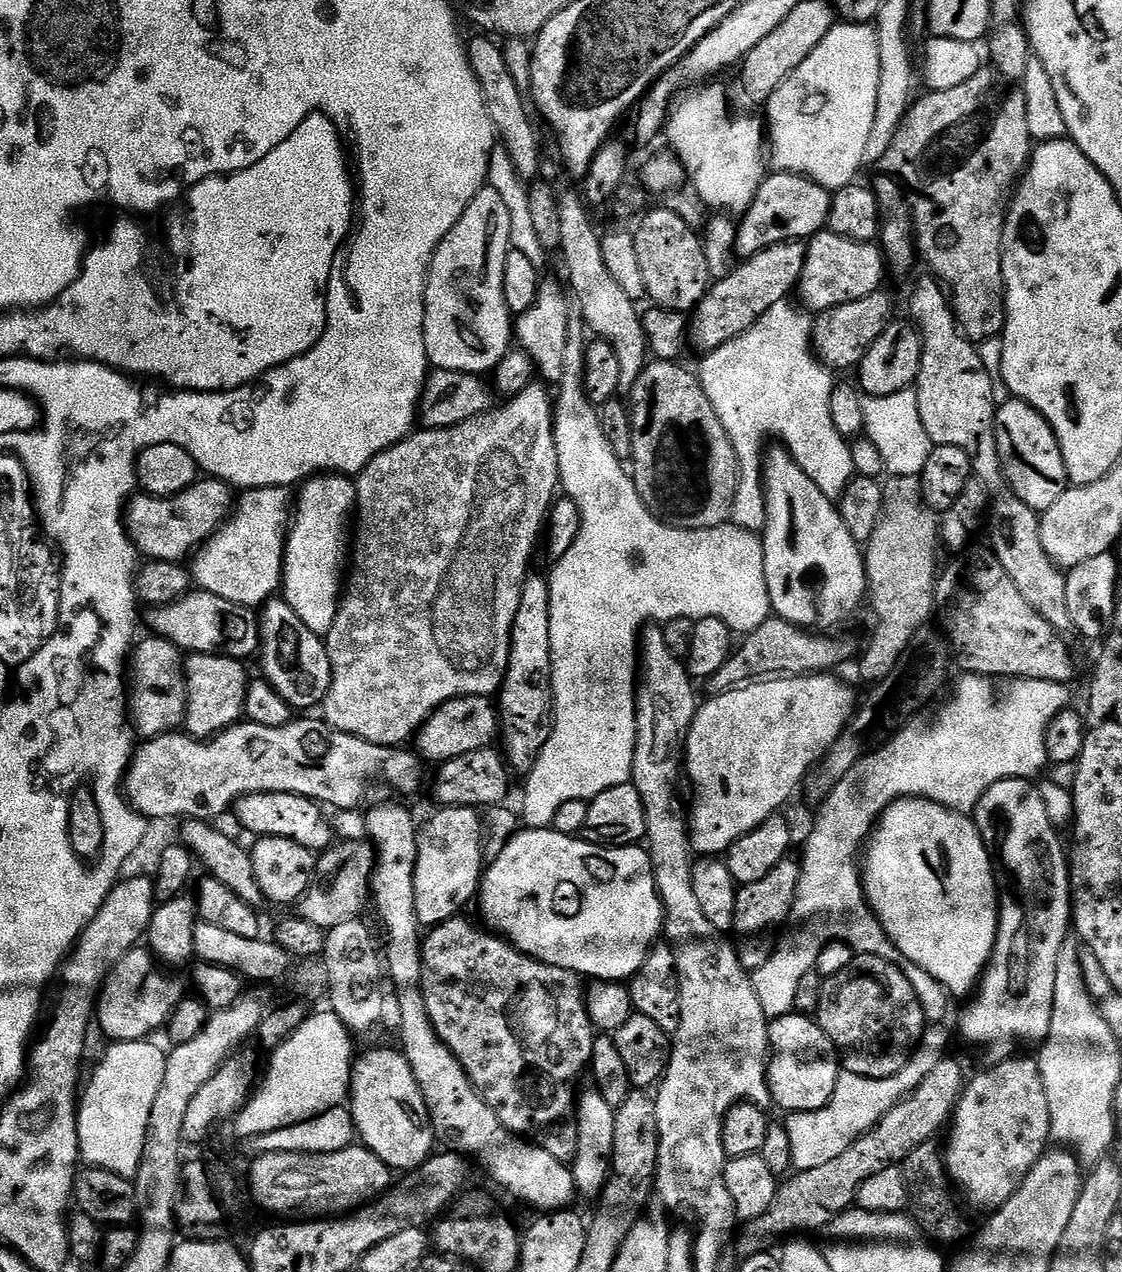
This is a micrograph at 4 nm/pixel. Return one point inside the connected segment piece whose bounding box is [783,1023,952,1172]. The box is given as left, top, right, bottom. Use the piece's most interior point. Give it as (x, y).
(818, 1136)

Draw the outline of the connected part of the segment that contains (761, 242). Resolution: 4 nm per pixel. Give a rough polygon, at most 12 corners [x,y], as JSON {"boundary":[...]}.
{"boundary":[[765,175],[739,217],[748,260],[825,231],[832,192],[809,176]]}

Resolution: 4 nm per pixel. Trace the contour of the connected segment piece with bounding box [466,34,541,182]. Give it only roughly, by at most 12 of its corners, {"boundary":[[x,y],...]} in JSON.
{"boundary":[[467,43],[499,143],[525,182],[541,175],[540,140],[503,47]]}

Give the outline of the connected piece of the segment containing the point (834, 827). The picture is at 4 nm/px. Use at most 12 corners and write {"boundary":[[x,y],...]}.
{"boundary":[[961,675],[819,805],[791,927],[751,973],[793,1015],[822,946],[899,961],[862,853],[903,796],[975,813],[1049,763],[1068,684]]}

